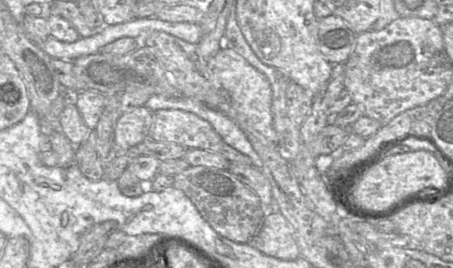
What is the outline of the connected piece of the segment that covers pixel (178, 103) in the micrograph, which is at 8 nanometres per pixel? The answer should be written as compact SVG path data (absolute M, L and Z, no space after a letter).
M151 95L146 101L145 107L152 112L160 109L178 109L196 114L209 122L227 145L249 157L253 167L257 169L262 168L261 159L244 132L232 119L219 110L208 108L188 97L167 97L161 95Z

